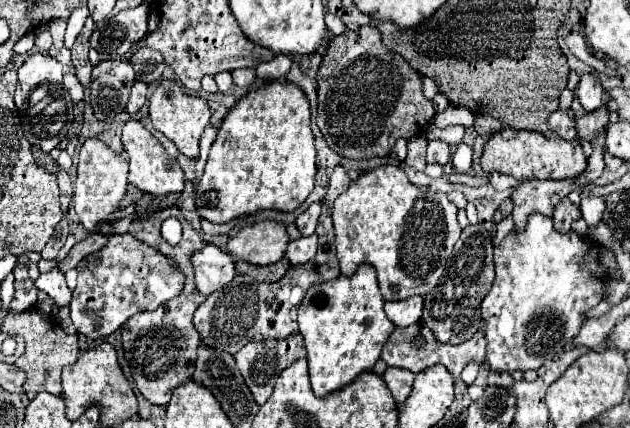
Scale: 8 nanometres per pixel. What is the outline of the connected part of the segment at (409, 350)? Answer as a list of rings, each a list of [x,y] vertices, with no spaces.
[[[413,324],[411,328],[395,328],[393,330],[393,334],[389,336],[389,340],[383,346],[381,358],[387,366],[403,368],[413,374],[419,374],[421,370],[427,370],[435,364],[443,364],[453,374],[453,378],[459,378],[463,368],[469,362],[477,362],[477,364],[485,362],[485,336],[483,336],[483,332],[477,332],[471,340],[451,346],[451,344],[439,344],[437,340],[433,340],[433,334],[429,332],[429,328],[425,328],[421,324]]]

